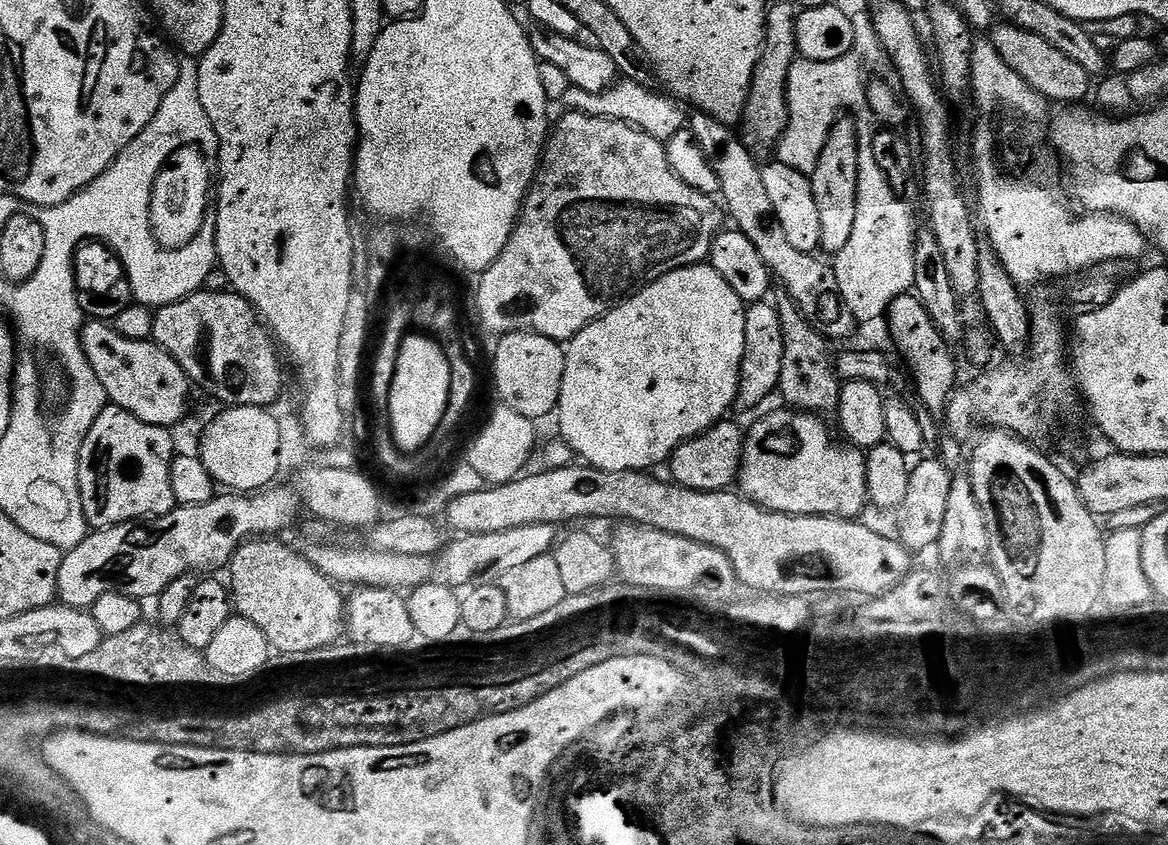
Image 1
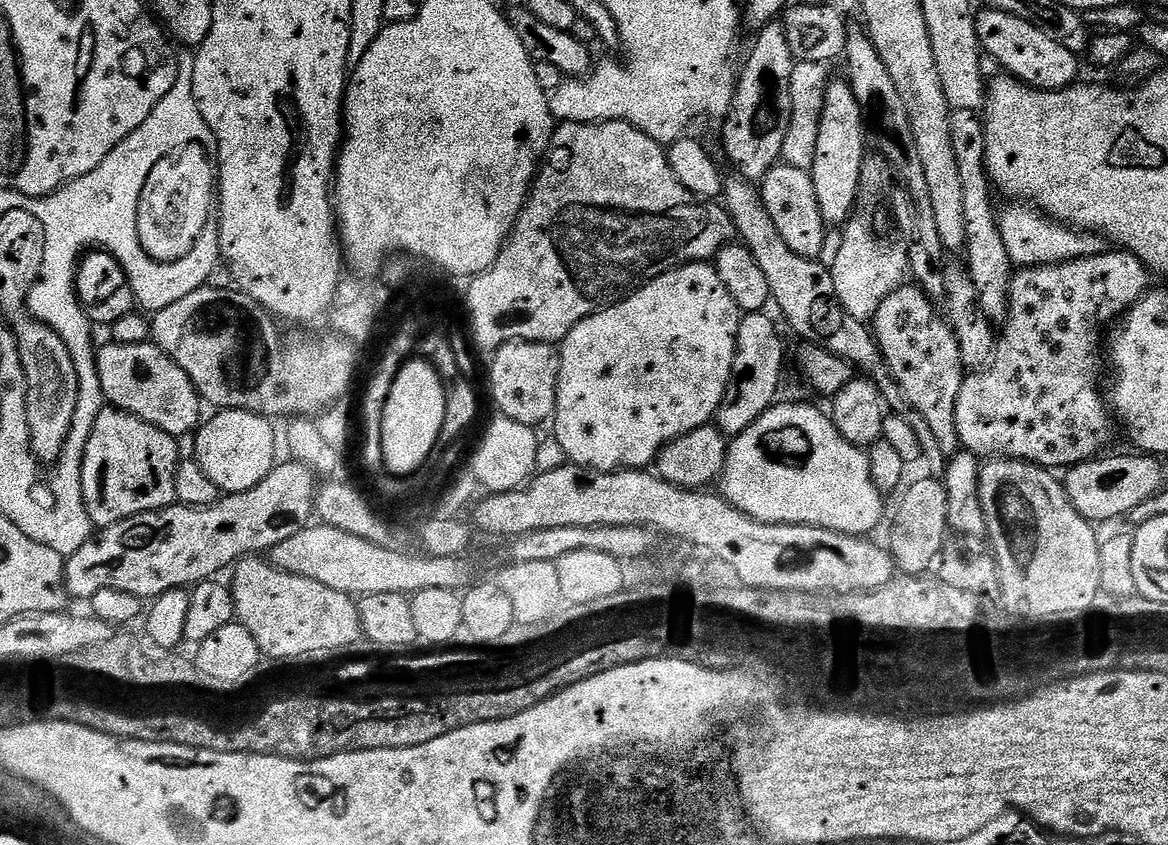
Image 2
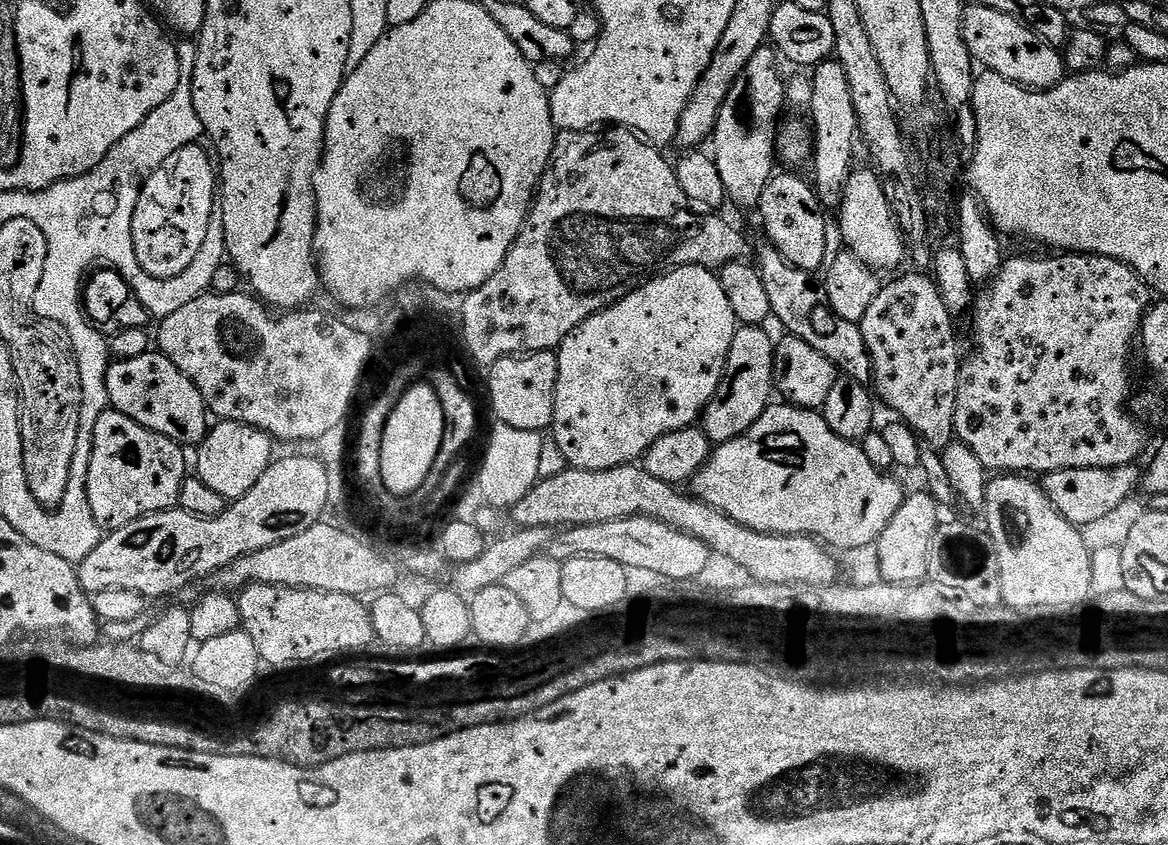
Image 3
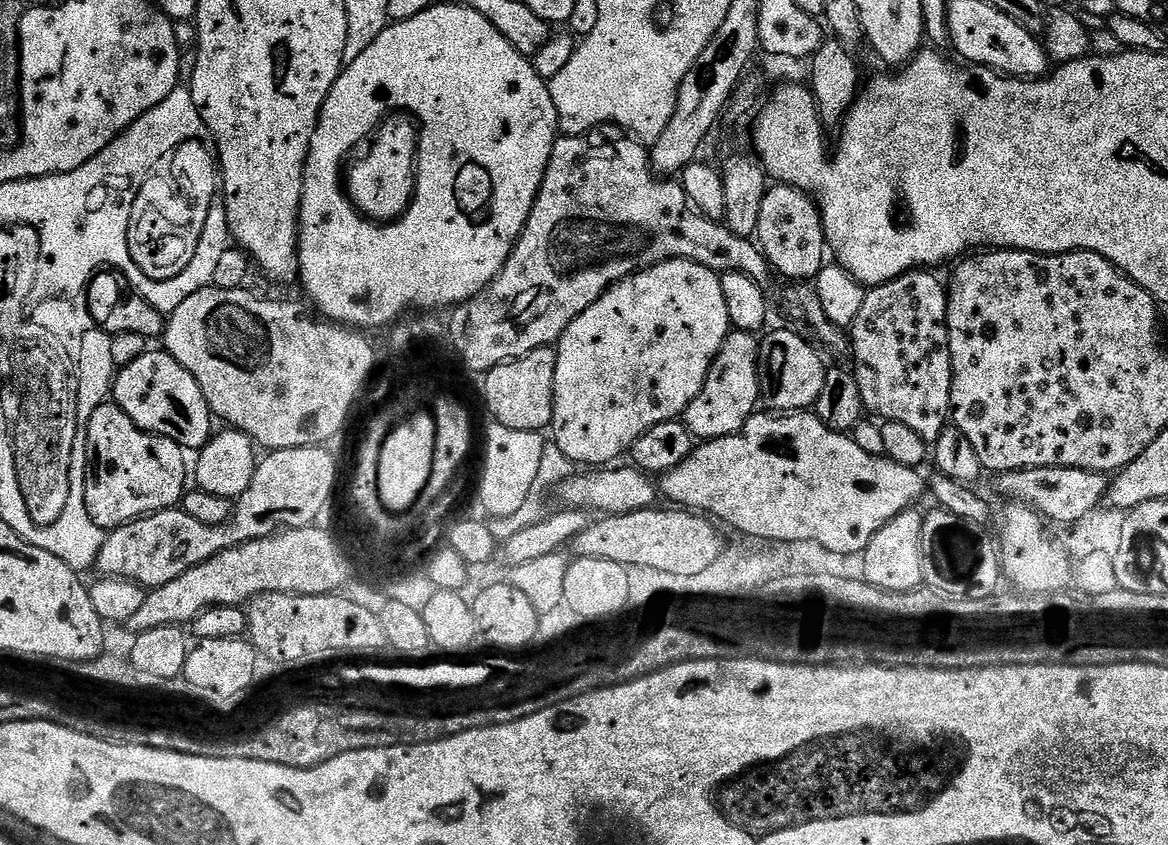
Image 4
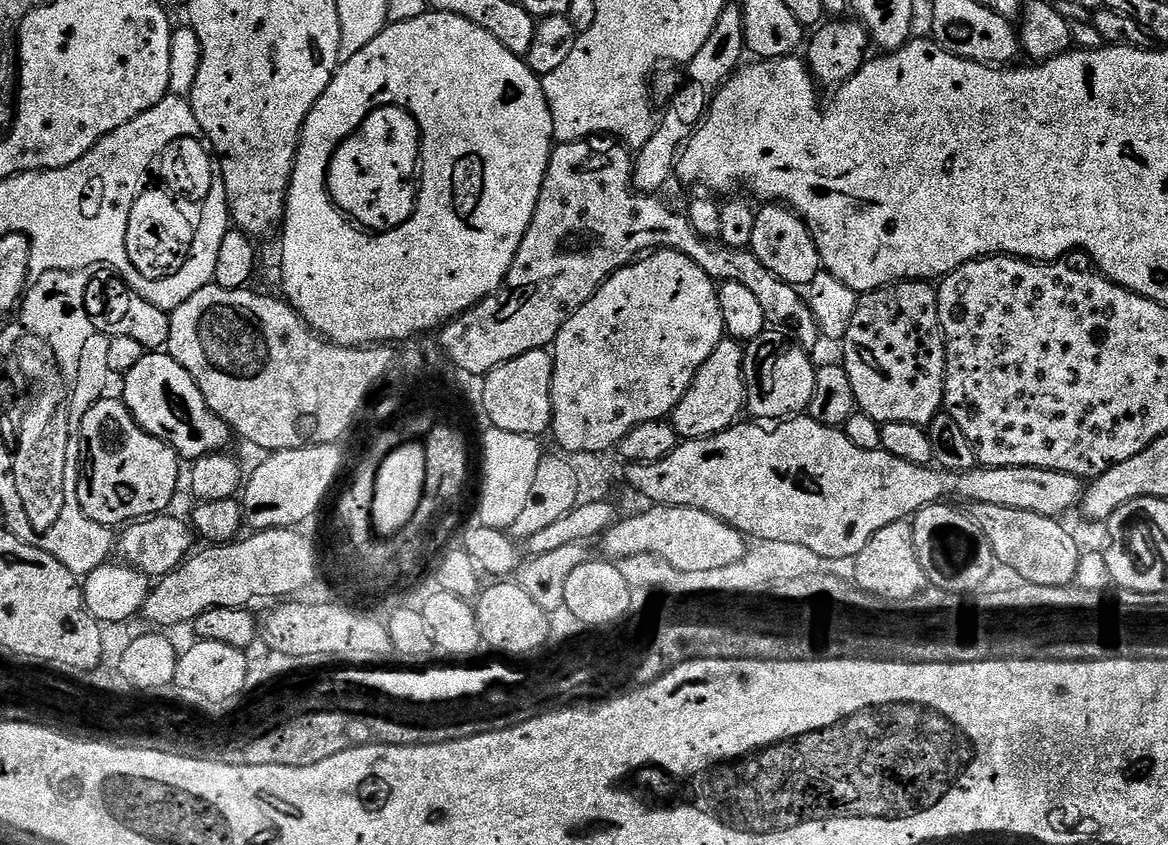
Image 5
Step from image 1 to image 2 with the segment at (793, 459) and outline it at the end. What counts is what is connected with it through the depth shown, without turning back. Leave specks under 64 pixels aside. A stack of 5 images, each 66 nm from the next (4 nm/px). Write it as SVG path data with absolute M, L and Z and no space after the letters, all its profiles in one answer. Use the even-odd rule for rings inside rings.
M779 404L768 408L744 432L739 432L738 435L731 437L728 456L725 457L723 471L718 476L719 495L731 502L738 510L742 510L747 516L753 516L755 520L761 520L764 524L810 524L817 528L844 532L847 536L868 534L868 531L879 522L880 515L884 512L885 497L872 477L867 451L859 444L851 444L836 428L836 423L833 422L827 411L819 412L812 404Z

